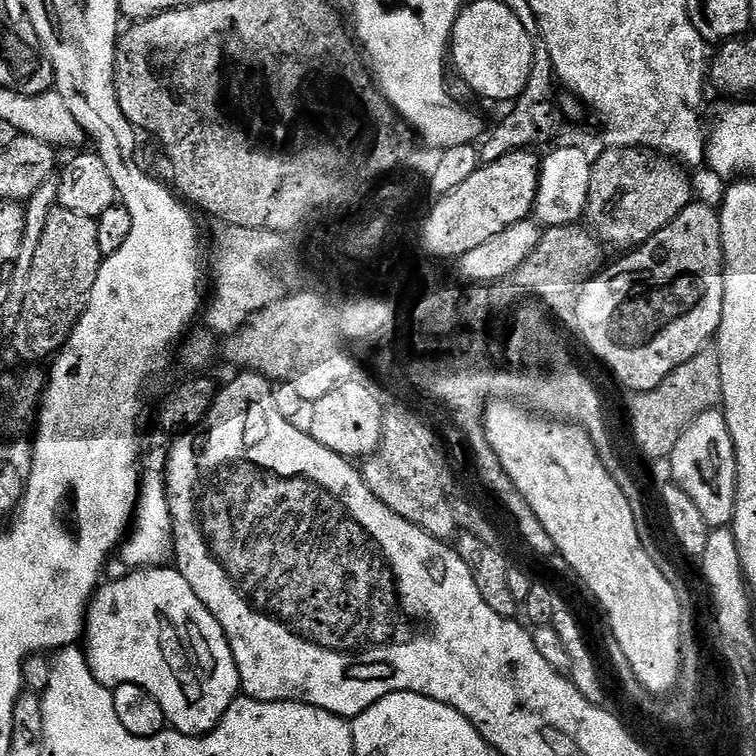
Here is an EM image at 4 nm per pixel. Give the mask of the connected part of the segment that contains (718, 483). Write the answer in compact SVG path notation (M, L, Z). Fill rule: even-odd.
M723 411L704 412L681 434L672 450L671 479L697 507L709 529L731 525L736 505L736 460Z

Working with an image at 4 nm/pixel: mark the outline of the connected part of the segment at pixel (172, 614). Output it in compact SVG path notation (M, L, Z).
M144 566L139 570L132 570L129 576L124 576L121 580L112 580L101 583L96 591L92 593L86 607L86 634L88 630L88 650L86 648L86 661L89 671L92 672L94 678L105 686L115 686L118 684L133 684L142 690L146 690L150 694L150 698L154 698L154 702L158 702L158 706L162 708L162 714L165 721L175 731L181 732L183 736L202 736L209 732L211 728L224 716L224 711L237 699L240 692L240 678L236 675L236 663L232 657L232 651L226 646L220 648L212 648L210 641L204 637L204 627L213 623L212 616L202 606L202 602L194 594L194 590L190 590L190 584L186 582L186 578L182 578L182 574L176 571L172 566Z

